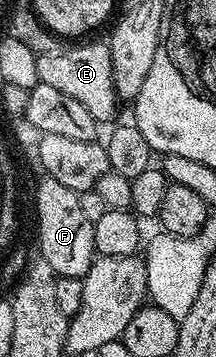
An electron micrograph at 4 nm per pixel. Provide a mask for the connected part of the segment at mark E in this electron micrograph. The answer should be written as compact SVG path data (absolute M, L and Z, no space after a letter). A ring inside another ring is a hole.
M88 40L86 43L75 43L72 49L63 47L57 51L45 51L38 54L38 83L49 83L49 87L57 87L64 95L73 95L77 103L81 103L93 115L97 123L107 121L115 113L117 98L113 87L113 63L111 62L111 46L99 41Z

